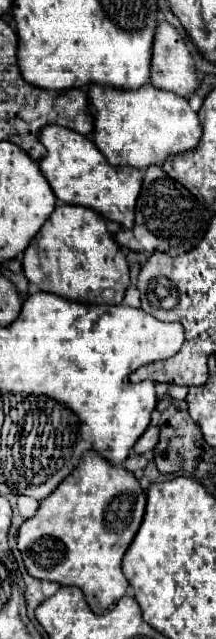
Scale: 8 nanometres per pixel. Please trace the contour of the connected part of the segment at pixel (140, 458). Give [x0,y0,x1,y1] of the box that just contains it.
[123,453,149,473]

